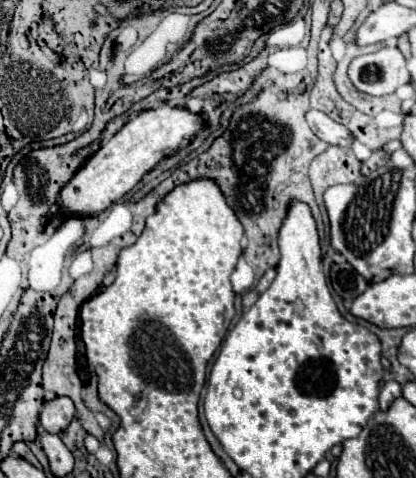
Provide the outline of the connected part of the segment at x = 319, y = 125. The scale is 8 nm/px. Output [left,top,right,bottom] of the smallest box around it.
[307,110,353,146]

